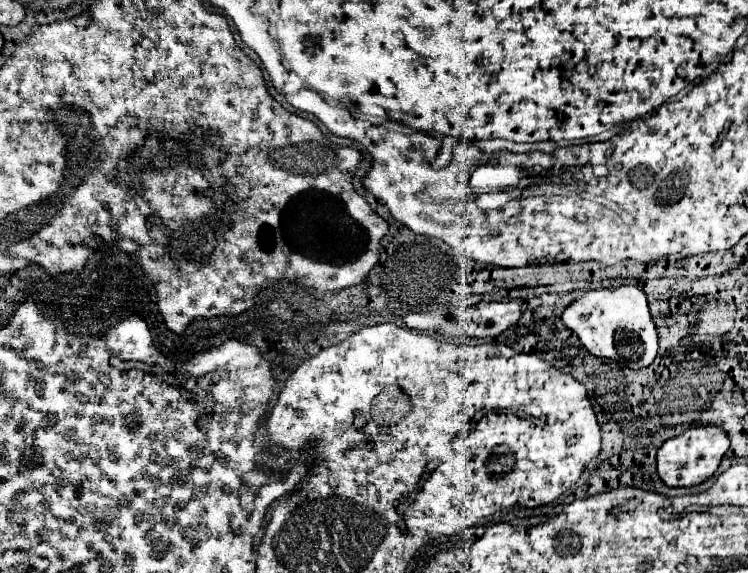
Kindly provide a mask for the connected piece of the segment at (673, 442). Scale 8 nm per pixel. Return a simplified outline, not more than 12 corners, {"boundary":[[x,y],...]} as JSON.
{"boundary":[[694,426],[658,450],[666,486],[698,486],[730,446],[718,426]]}

